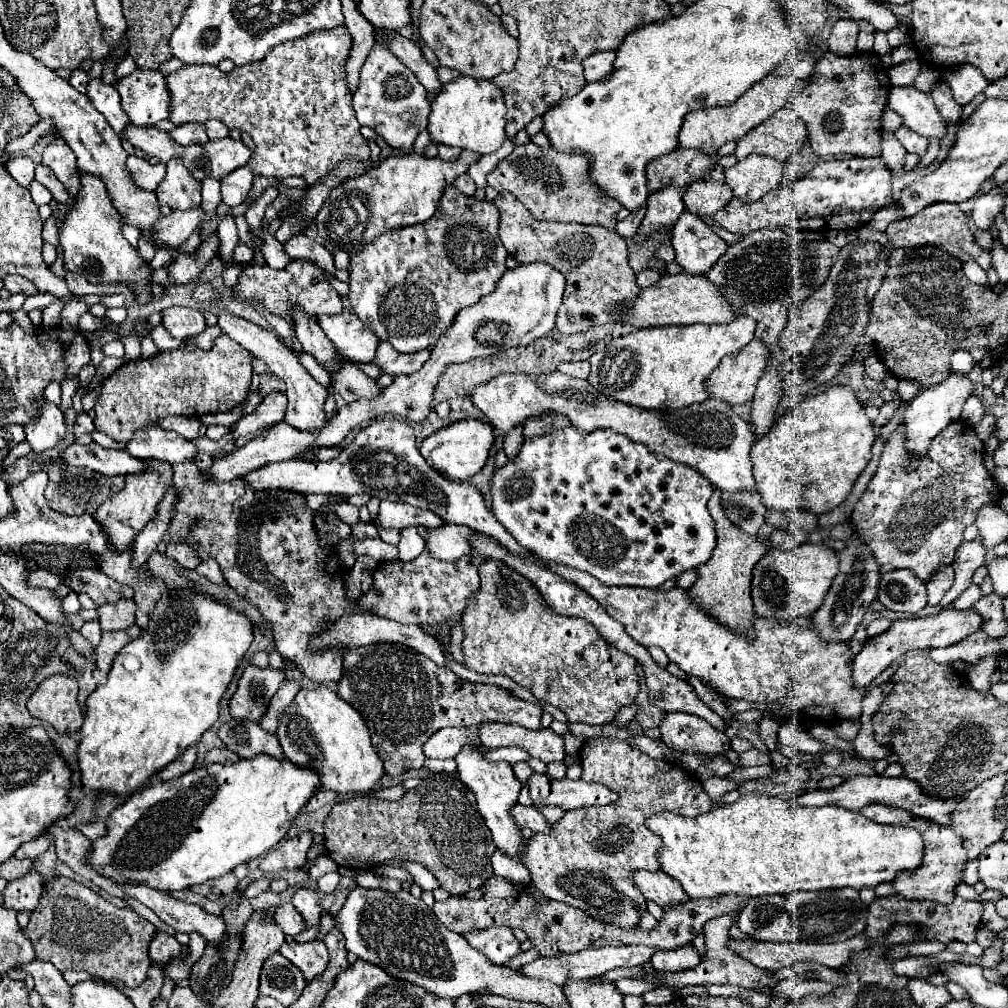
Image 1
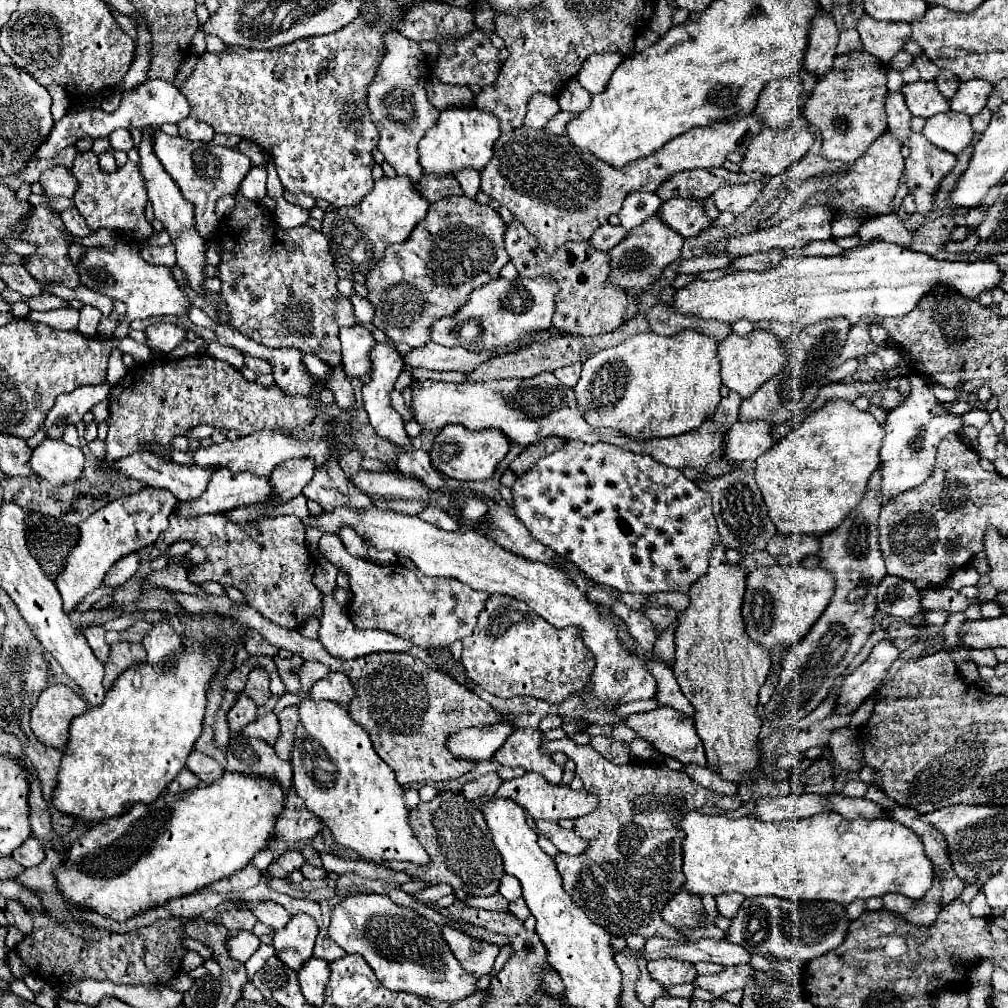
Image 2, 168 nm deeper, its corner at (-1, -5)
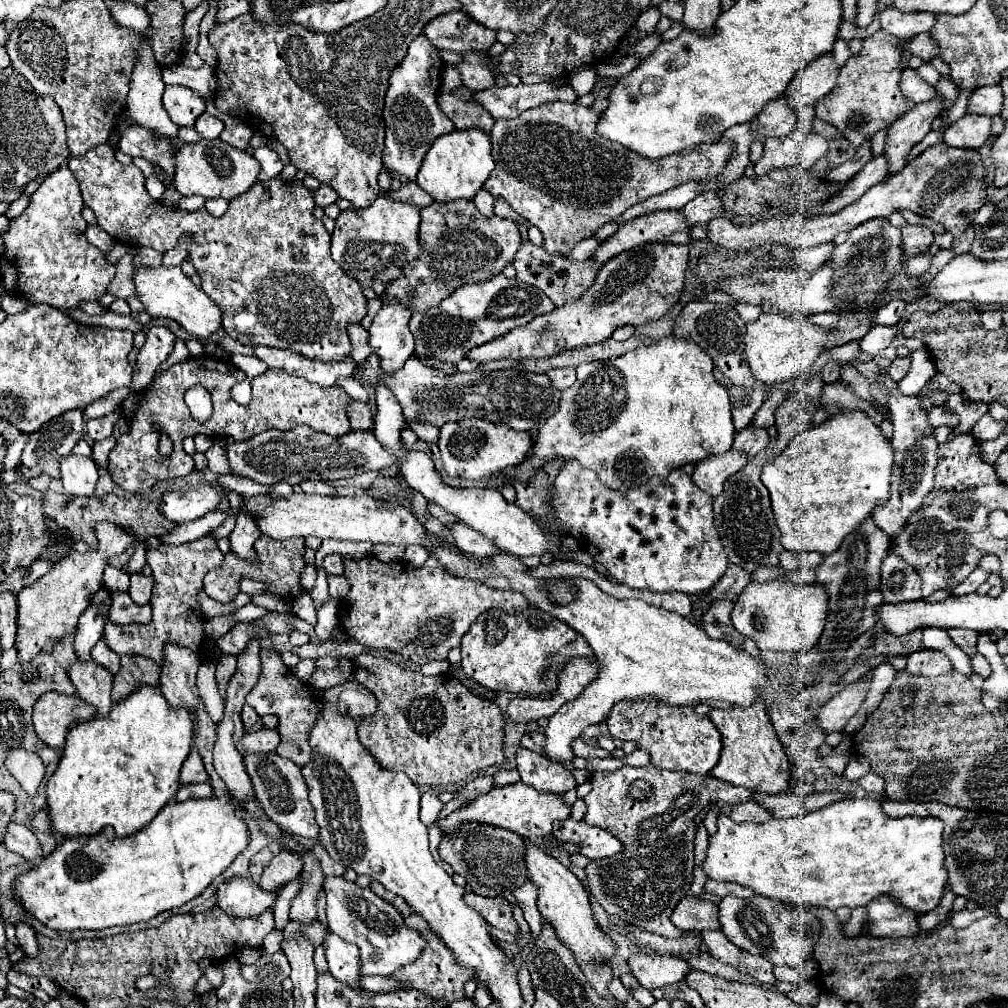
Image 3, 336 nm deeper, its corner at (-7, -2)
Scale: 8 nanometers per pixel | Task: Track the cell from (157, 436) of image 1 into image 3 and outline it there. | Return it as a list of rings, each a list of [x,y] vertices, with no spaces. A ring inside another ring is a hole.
[[[305,425],[295,427],[293,431],[265,431],[245,443],[233,443],[227,447],[227,457],[235,475],[249,477],[263,485],[279,481],[299,485],[305,479],[337,481],[363,471],[379,471],[397,465],[397,457],[391,455],[371,431],[349,431],[347,435],[333,439]]]

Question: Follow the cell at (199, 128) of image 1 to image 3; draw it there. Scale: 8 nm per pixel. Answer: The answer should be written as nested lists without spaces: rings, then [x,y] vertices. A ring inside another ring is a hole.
[[[203,113],[199,119],[197,119],[197,123],[195,123],[195,131],[203,137],[203,139],[217,139],[219,137],[219,133],[223,131],[223,121],[221,119],[217,119],[217,117],[213,117],[213,115],[209,115],[209,113]]]

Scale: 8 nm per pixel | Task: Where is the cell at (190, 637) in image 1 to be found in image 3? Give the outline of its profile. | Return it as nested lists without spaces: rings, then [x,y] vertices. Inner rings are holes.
[[[149,687],[137,691],[137,695],[129,695],[125,703],[115,703],[109,717],[93,717],[75,725],[67,733],[61,761],[45,787],[51,831],[65,837],[93,837],[105,827],[113,827],[119,837],[137,833],[175,797],[179,789],[179,769],[191,751],[191,741],[193,717],[189,711],[173,711],[161,691],[149,691]]]

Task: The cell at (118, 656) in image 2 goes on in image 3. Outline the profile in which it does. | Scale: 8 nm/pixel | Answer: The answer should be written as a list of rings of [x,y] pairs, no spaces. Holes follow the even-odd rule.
[[[121,657],[121,671],[113,681],[113,703],[123,701],[133,691],[137,691],[143,683],[151,687],[159,687],[159,667],[151,663],[151,659],[141,657]]]

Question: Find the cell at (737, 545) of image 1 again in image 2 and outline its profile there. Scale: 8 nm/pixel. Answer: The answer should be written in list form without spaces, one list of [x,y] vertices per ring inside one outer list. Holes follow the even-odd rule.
[[[715,542],[711,554],[709,554],[709,570],[707,576],[697,580],[689,590],[689,606],[679,614],[679,626],[675,630],[675,664],[673,674],[681,686],[681,692],[687,696],[687,700],[695,706],[695,728],[705,744],[707,764],[709,768],[715,768],[721,778],[731,782],[755,782],[757,774],[757,762],[759,762],[759,728],[761,720],[755,714],[757,710],[757,692],[765,684],[765,678],[769,674],[771,662],[769,652],[759,642],[751,642],[745,632],[741,606],[743,606],[743,594],[745,594],[745,582],[747,582],[747,570],[739,568],[739,564],[727,562],[725,556],[727,548],[721,542]]]

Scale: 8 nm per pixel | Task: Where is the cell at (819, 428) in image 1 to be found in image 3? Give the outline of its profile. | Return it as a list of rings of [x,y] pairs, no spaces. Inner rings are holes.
[[[861,411],[831,415],[825,423],[815,425],[813,429],[791,439],[789,447],[785,447],[785,451],[773,463],[767,463],[761,475],[761,481],[771,497],[771,509],[781,531],[783,547],[793,553],[817,551],[821,555],[831,555],[837,551],[843,539],[853,533],[869,515],[873,515],[875,507],[887,503],[891,465],[891,443]]]

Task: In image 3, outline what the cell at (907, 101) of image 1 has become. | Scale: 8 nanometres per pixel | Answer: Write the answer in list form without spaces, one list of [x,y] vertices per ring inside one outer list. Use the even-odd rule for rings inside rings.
[[[967,113],[945,131],[943,143],[949,147],[979,149],[989,137],[991,137],[991,119]]]

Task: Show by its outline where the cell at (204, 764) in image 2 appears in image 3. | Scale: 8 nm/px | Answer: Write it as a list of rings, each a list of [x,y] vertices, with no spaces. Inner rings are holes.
[[[193,749],[181,767],[179,783],[189,785],[189,783],[205,783],[205,781],[209,783],[209,775],[205,773],[205,767],[203,767],[203,761],[201,761],[197,749]]]

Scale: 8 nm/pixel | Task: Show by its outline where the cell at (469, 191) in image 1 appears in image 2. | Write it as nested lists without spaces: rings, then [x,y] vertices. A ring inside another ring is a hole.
[[[425,174],[419,184],[417,184],[419,192],[429,200],[429,202],[437,202],[439,198],[445,198],[445,196],[465,196],[463,194],[463,188],[459,186],[457,178],[455,176],[443,176],[443,178],[437,178],[433,174]]]

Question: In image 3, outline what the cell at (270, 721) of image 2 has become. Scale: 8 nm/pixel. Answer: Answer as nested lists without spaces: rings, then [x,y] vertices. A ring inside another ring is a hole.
[[[259,729],[245,733],[237,743],[237,751],[245,757],[247,753],[273,753],[279,745],[279,735],[275,729]]]

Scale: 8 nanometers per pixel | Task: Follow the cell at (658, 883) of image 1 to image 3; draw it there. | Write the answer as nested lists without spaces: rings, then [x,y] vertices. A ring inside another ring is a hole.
[[[687,895],[679,901],[671,915],[673,925],[677,925],[683,931],[705,931],[705,929],[719,929],[719,915],[717,905],[711,901],[705,901],[701,897]]]

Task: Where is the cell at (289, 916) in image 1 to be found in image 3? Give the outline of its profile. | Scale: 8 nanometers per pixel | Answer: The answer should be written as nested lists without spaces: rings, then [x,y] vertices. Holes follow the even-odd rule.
[[[231,877],[231,879],[227,879],[225,883],[221,883],[215,889],[217,907],[221,907],[227,915],[233,915],[233,917],[259,915],[261,911],[265,911],[265,909],[275,905],[275,897],[277,897],[277,893],[269,895],[269,891],[261,891],[261,887],[257,887],[257,883],[253,879],[249,879],[249,877]]]

